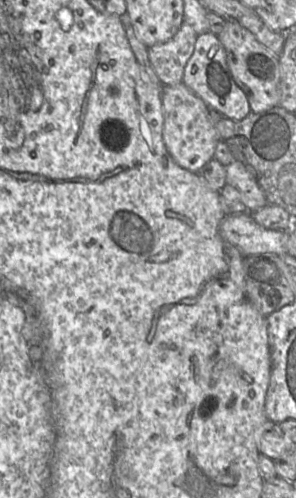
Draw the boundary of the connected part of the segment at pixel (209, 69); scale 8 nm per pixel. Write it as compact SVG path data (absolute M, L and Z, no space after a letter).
M211 32L197 36L193 54L184 69L182 83L209 108L224 117L241 120L251 113L246 94L237 85L228 68L225 49Z

